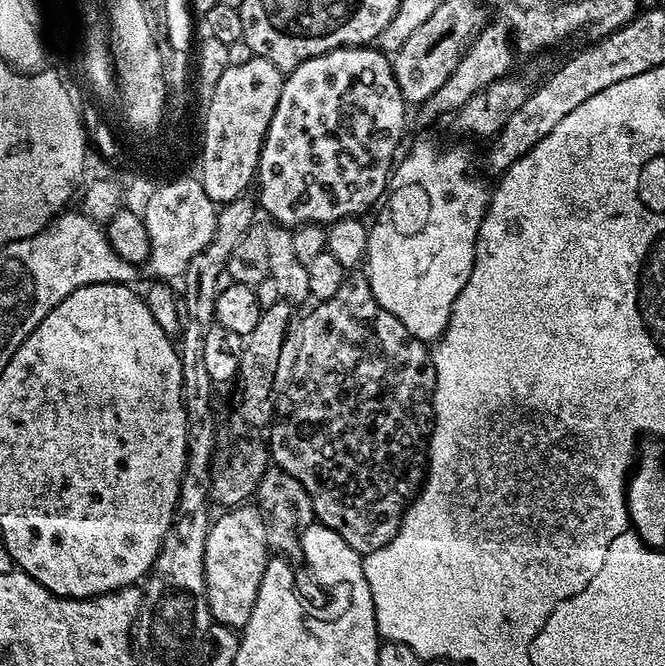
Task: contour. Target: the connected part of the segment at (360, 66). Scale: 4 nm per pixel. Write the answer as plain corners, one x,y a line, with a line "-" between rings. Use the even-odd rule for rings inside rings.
353,46
351,48
336,48
321,56
310,58
302,62
293,72
284,76
282,94
278,98
278,106
274,110
274,118
270,118
268,133
264,139
264,145
260,151
260,166
258,169
258,188
260,184
260,200
258,204
272,215
271,219
277,224
285,226
299,226
302,224
318,224
327,226
344,216
360,216
385,195
390,179
390,173
394,167
392,155
404,136
404,108
406,102
402,98
402,90
398,90
398,82
394,78
391,59
376,46

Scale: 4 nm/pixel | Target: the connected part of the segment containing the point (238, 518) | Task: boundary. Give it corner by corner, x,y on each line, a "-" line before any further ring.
252,502
237,504
221,513
213,519
206,538
206,598
215,623
233,630
243,630
246,622
250,622
270,559
268,524

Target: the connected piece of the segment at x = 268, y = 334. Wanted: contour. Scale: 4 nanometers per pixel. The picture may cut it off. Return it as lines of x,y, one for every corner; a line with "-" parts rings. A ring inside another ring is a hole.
287,300
274,302
274,306
263,309
258,326
250,330
244,341
240,363
240,416
252,428
267,429
274,420
274,397
278,392
276,379
280,376
280,363
284,360
284,343
288,340
288,327
292,324
293,305

